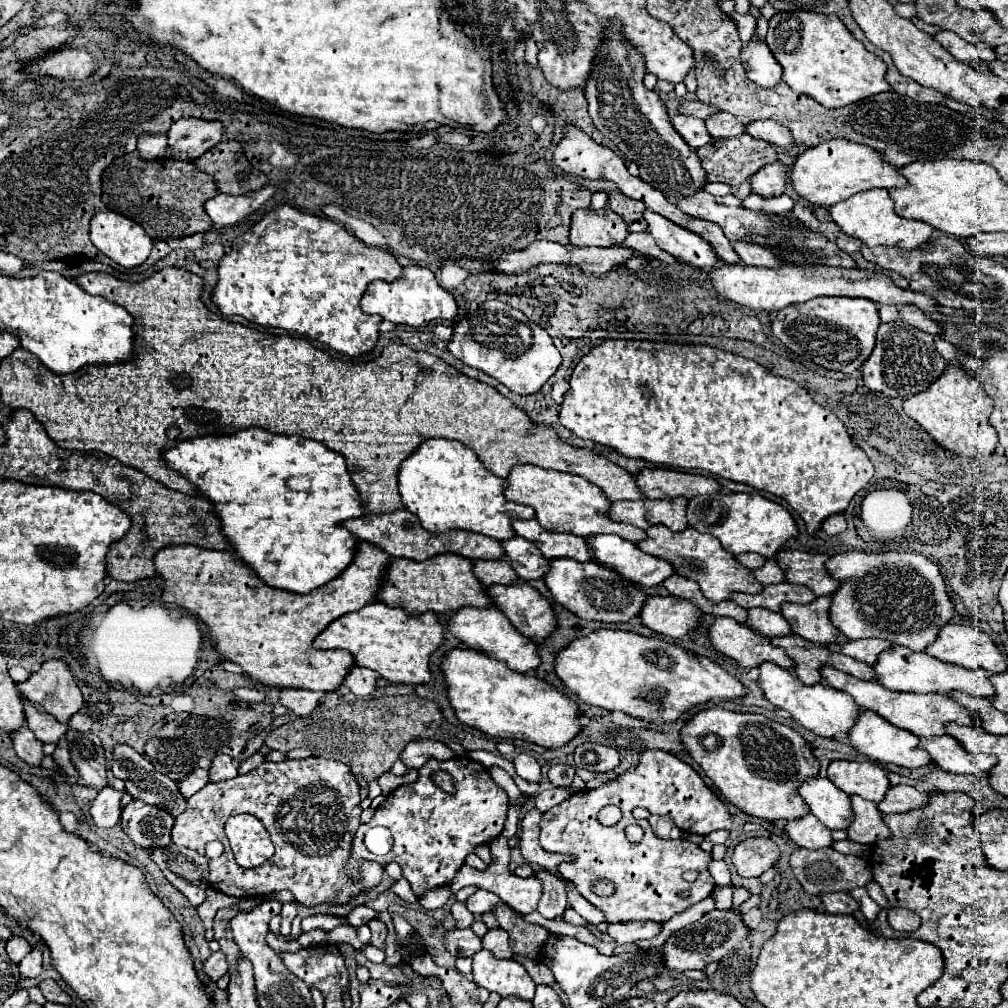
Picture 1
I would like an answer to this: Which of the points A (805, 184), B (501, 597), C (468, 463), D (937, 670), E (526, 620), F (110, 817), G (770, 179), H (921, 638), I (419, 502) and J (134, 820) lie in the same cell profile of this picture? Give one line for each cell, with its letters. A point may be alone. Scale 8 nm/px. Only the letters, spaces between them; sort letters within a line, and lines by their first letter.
A
B E
C I
D
F
G
H
J

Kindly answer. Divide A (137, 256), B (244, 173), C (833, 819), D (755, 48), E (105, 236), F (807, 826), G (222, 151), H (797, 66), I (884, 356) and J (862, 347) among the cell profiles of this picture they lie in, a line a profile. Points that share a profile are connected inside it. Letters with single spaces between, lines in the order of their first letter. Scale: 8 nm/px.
A E
B G
C
D
F
H
I
J

